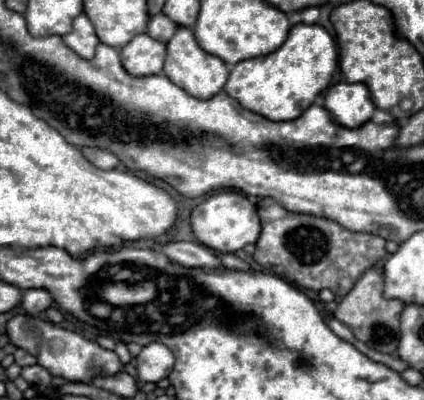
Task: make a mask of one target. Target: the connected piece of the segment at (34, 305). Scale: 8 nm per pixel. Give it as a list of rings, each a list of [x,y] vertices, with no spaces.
[[[27,289],[23,293],[23,309],[29,313],[29,315],[41,315],[45,309],[49,309],[53,303],[49,291],[45,289]]]

